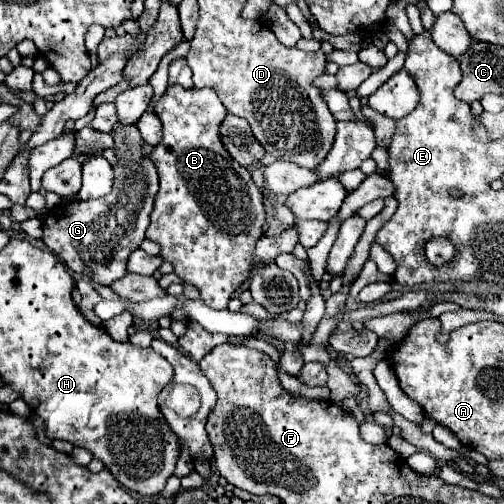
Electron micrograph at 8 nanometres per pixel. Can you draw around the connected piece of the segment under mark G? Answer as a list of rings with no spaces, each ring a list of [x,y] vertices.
[[[121,125],[113,131],[117,153],[121,155],[115,171],[115,183],[109,195],[93,201],[75,201],[59,205],[43,221],[41,241],[75,273],[91,281],[111,287],[117,279],[127,275],[127,259],[139,249],[149,227],[149,213],[159,191],[157,169],[151,159],[145,159],[141,147],[145,141],[137,125]]]

